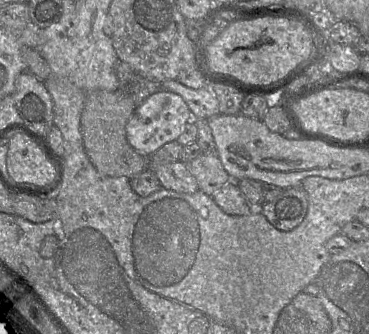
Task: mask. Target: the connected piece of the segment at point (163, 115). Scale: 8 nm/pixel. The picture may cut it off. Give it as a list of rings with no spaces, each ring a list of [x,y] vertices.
[[[159,91],[137,105],[126,125],[126,138],[134,150],[151,157],[165,144],[176,141],[185,125],[191,120],[193,120],[191,111],[180,95],[169,91]]]

